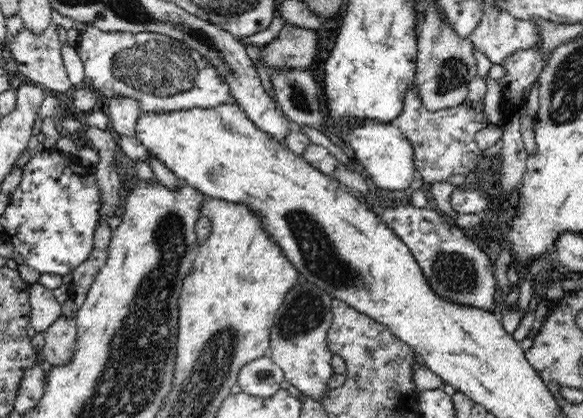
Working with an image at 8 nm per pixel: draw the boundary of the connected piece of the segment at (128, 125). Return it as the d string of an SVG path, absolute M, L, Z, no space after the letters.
M118 95L108 100L109 128L114 134L134 135L135 122L142 112L140 101L130 96Z

